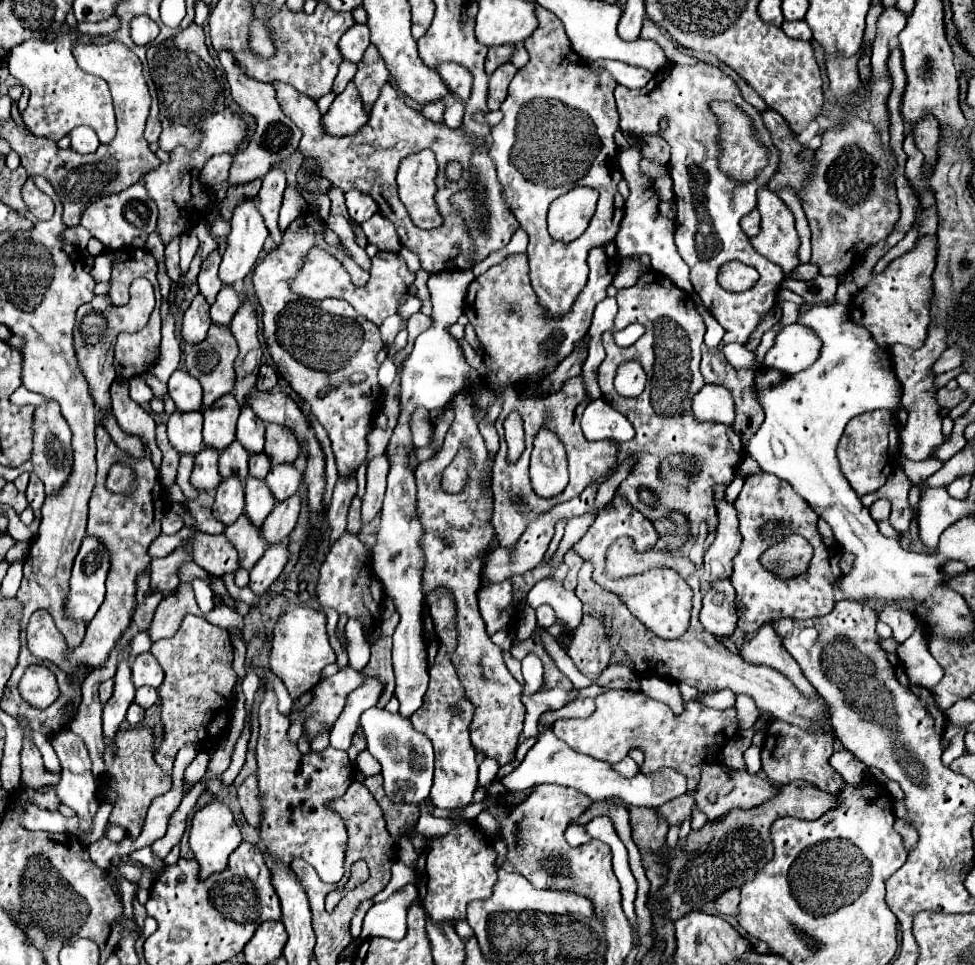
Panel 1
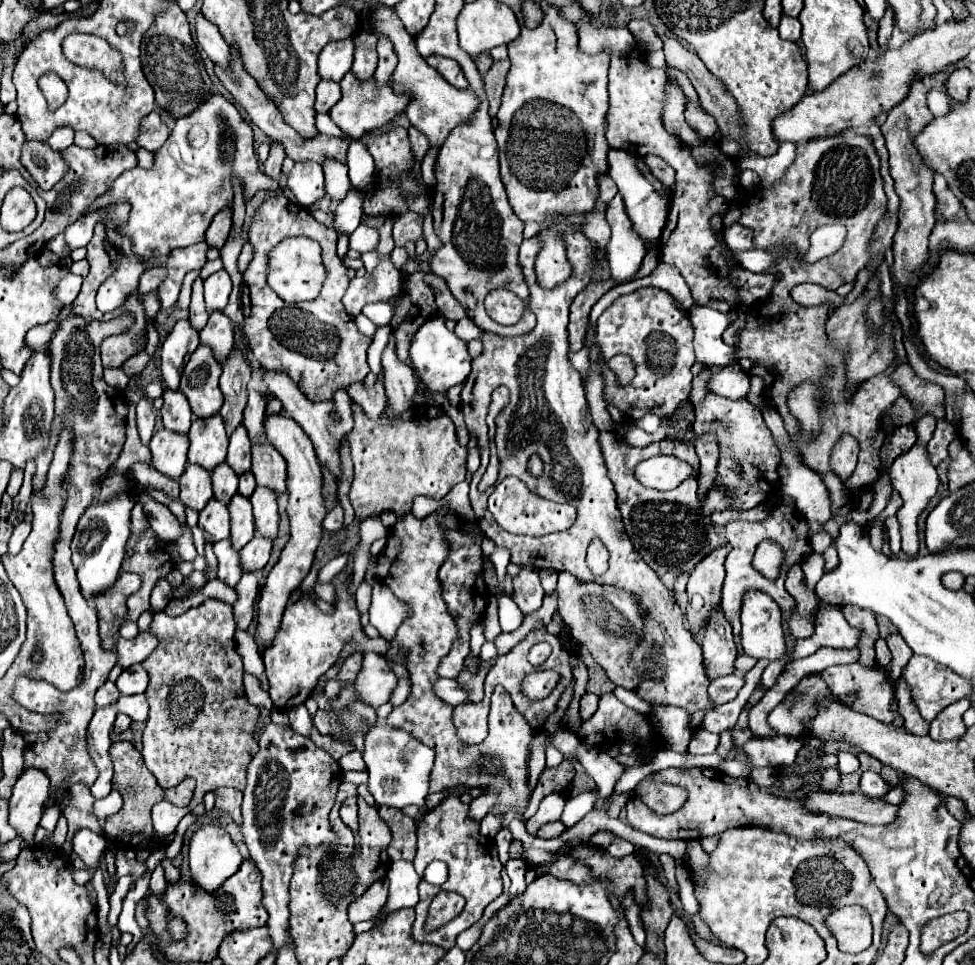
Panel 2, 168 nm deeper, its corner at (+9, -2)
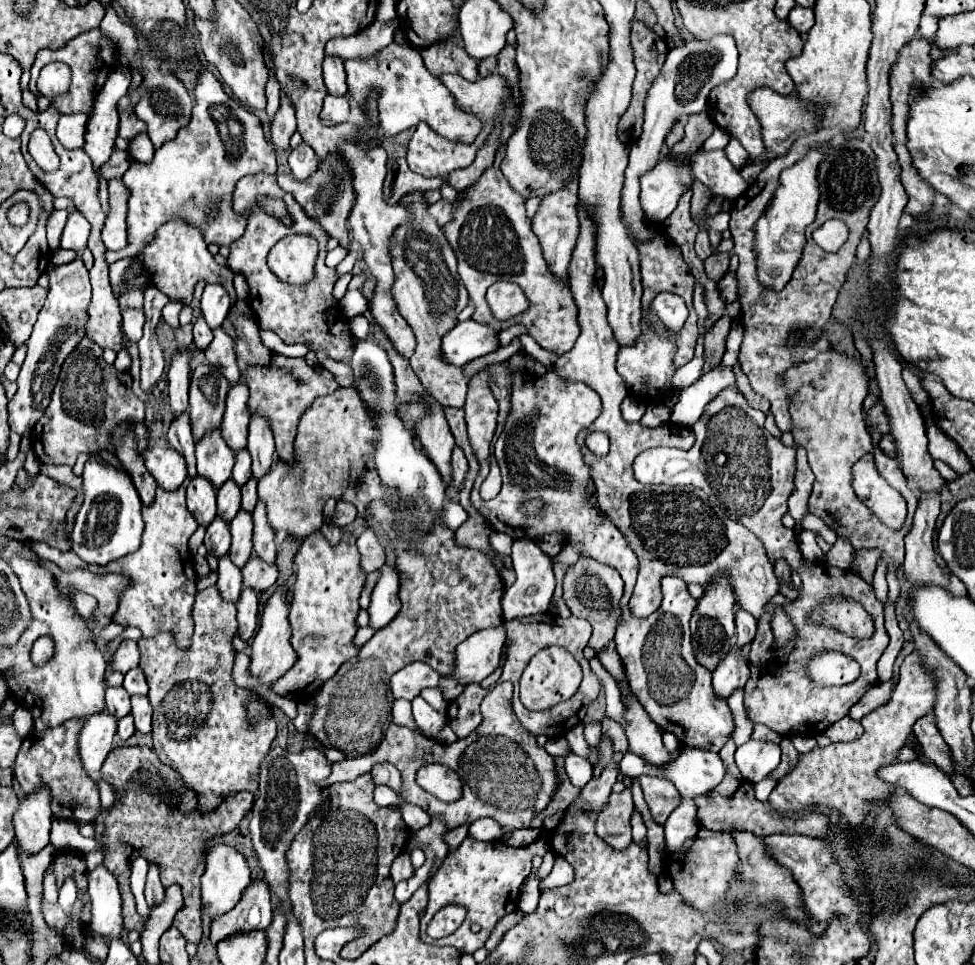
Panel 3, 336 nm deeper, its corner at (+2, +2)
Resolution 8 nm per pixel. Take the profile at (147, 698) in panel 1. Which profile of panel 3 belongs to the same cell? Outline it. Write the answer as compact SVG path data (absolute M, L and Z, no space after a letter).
M131 697L131 705L133 705L133 709L131 709L131 713L133 713L133 717L135 717L135 727L137 727L137 731L141 731L141 733L149 733L151 731L151 703L149 703L149 699L147 697Z

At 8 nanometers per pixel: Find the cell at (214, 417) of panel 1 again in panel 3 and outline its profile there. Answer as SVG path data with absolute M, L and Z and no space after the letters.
M213 429L213 433L205 433L201 441L195 443L197 457L197 473L209 479L215 487L221 487L229 477L235 463L235 453L225 445L221 437L221 429Z

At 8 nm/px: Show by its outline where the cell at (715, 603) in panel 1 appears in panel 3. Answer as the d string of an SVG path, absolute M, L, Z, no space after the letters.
M733 645L725 661L721 661L721 665L717 665L717 669L713 671L713 689L717 695L729 697L733 689L743 687L747 679L749 679L749 661L743 657L741 649Z

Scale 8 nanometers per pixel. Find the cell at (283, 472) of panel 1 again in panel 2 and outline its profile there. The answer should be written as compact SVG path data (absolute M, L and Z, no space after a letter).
M254 489L250 503L254 509L254 525L262 537L276 539L278 533L278 505L270 489Z

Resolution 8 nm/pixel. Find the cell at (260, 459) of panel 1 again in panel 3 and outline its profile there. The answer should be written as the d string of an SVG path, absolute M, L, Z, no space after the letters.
M251 477L243 487L241 487L241 493L243 493L243 509L245 511L253 511L255 509L255 503L257 503L257 479Z

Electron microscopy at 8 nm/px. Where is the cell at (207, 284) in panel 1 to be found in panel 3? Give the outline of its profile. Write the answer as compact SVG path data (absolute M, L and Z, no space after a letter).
M199 315L199 319L193 325L193 341L197 347L205 349L211 339L213 339L213 331L209 329L209 325L205 325L205 317Z

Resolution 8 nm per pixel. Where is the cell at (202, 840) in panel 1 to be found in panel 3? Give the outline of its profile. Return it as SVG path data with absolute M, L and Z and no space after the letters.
M225 843L211 845L205 853L205 873L201 875L201 899L207 915L215 917L233 909L241 899L241 893L249 885L249 881L251 881L251 871L247 859L235 847Z

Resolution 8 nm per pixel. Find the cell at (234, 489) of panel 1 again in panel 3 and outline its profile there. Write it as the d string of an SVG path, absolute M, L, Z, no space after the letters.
M215 517L205 533L205 547L209 553L221 557L229 551L231 545L231 533L229 533L229 525L227 521L221 521L221 517Z

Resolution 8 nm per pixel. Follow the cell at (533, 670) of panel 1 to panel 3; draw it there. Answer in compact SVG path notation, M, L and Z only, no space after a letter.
M569 755L565 759L565 771L567 771L567 775L569 775L569 779L575 787L583 787L591 779L593 765L589 761L585 761L583 757L579 757L579 755Z

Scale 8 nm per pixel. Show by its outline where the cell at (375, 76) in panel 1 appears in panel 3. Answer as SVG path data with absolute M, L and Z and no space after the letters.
M397 19L387 21L387 23L373 21L373 25L369 25L369 29L365 29L363 33L331 39L325 51L329 55L337 55L343 59L357 59L357 57L369 59L393 43L395 29L397 29Z

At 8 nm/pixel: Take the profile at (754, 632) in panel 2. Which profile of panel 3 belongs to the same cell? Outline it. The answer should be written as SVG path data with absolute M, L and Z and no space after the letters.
M579 211L579 221L581 221L581 233L579 233L577 247L575 247L575 253L573 253L573 259L569 265L569 275L571 275L571 293L573 293L573 299L579 309L577 321L581 327L581 335L579 335L575 347L569 353L559 357L559 361L555 363L555 369L565 379L583 381L585 385L589 385L593 391L597 391L597 395L601 397L601 403L603 403L601 415L591 425L591 432L601 431L601 433L609 435L609 441L611 441L609 453L605 457L597 457L595 453L589 453L589 449L585 446L585 438L590 430L581 431L577 436L577 443L583 457L585 457L585 463L591 467L595 489L599 489L599 493L595 495L599 507L611 517L611 521L615 519L617 529L623 533L629 547L639 557L639 579L637 579L629 607L637 617L647 617L647 605L639 605L639 599L643 593L649 595L649 591L651 591L649 587L653 587L653 591L655 591L655 587L659 585L659 579L665 575L675 575L679 579L683 579L685 583L709 583L717 571L727 569L731 575L731 585L735 589L739 607L759 619L767 611L767 603L771 601L771 597L779 591L779 581L773 575L773 565L769 565L769 557L765 557L765 547L761 545L761 541L757 541L757 537L753 537L753 533L749 533L749 529L745 529L743 525L737 525L735 521L725 517L723 509L717 509L715 505L711 505L709 497L705 497L705 493L701 489L691 486L645 487L645 485L639 485L639 481L635 481L635 477L633 477L631 465L633 465L633 459L641 451L653 449L659 445L677 447L677 449L691 449L695 443L695 433L689 427L679 427L673 423L649 429L649 427L643 427L641 423L629 423L621 417L621 401L627 397L627 389L625 389L623 379L615 371L615 359L617 359L619 345L613 337L613 329L609 329L607 309L605 309L605 301L601 297L601 291L597 289L597 285L593 281L595 269L597 269L595 257L593 257L593 231L595 229L593 229L593 223L581 211Z

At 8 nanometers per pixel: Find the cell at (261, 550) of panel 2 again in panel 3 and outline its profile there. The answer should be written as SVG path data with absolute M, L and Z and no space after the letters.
M251 555L241 571L243 571L243 587L251 587L259 593L269 589L277 581L277 567L265 565L265 561L261 561L257 555Z

